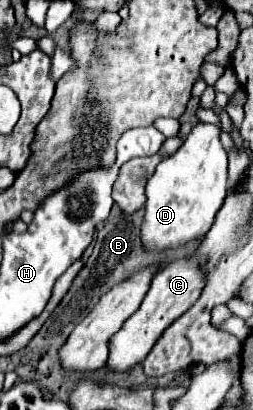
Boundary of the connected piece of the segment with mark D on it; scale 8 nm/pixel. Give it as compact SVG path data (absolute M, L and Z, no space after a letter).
M195 124L181 148L161 160L155 174L147 182L145 220L141 228L143 246L175 248L203 236L221 202L227 196L227 152L221 146L221 130L217 124Z

